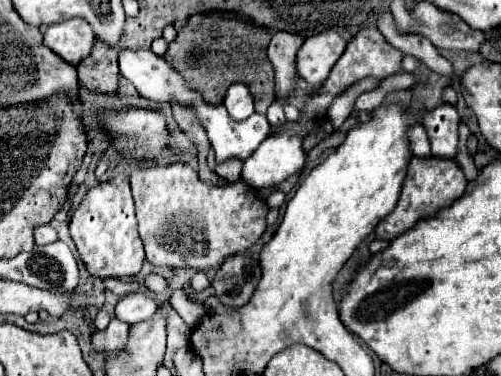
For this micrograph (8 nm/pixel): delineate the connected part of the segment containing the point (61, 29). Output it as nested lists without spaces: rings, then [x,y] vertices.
[[[74,17],[48,27],[48,31],[44,33],[44,45],[60,55],[66,63],[78,65],[84,57],[90,55],[94,37],[96,35],[90,23],[82,17]]]

